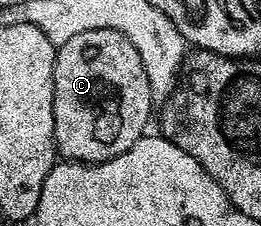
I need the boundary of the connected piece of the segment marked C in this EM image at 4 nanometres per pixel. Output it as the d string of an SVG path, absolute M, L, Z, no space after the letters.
M88 29L87 31L76 33L76 37L64 41L57 48L54 57L54 146L57 154L63 160L71 163L103 163L128 149L132 149L132 145L136 145L136 141L147 134L148 127L146 127L146 122L149 119L151 122L152 119L150 103L152 104L152 96L148 85L148 73L144 73L144 65L140 61L140 53L136 53L136 48L133 47L132 41L128 41L128 37L124 37L118 31L113 29Z

